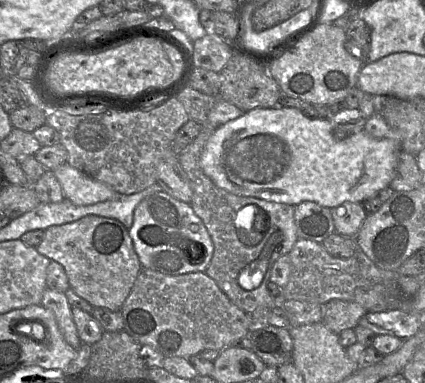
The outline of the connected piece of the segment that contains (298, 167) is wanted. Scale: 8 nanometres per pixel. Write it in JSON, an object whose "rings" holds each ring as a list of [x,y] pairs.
{"rings":[[[276,106],[255,108],[241,117],[216,128],[200,158],[200,166],[213,183],[237,196],[293,205],[313,201],[334,208],[344,202],[362,203],[388,187],[396,175],[399,141],[374,138],[365,130],[338,140],[333,135],[331,119],[311,119],[299,109]]]}

